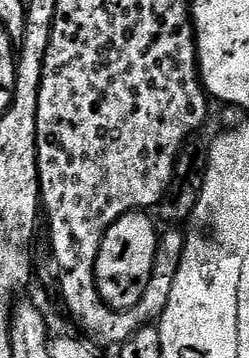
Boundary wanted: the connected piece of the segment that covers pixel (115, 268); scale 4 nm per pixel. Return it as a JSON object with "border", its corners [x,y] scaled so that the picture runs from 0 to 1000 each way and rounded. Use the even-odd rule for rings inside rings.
{"border":[[[558,587],[518,592],[518,609],[494,606],[494,620],[474,626],[462,615],[414,651],[414,668],[398,673],[398,707],[382,723],[382,807],[398,830],[442,860],[526,860],[558,846],[558,835],[582,821],[598,799],[598,777],[622,729],[627,687],[639,682],[643,651],[627,645],[582,682],[582,704],[566,704],[550,687],[558,676],[558,642],[566,642],[566,609]],[[534,642],[534,654],[518,654]]]}

